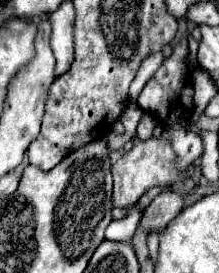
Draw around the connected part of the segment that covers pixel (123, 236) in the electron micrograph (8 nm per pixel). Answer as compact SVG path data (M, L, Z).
M133 209L125 219L113 221L107 227L107 231L105 231L105 239L111 239L111 241L127 241L129 243L131 235L133 235L137 223L139 223L139 217L141 217L141 213L137 209Z

